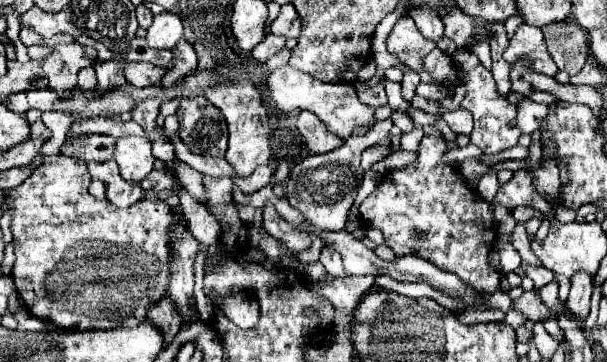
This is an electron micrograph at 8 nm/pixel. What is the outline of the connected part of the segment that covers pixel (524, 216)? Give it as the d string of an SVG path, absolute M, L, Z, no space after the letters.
M519 206L513 212L512 215L516 222L527 222L533 217L538 218L540 221L543 220L543 215L541 212L538 212L534 209L529 209L526 206Z

